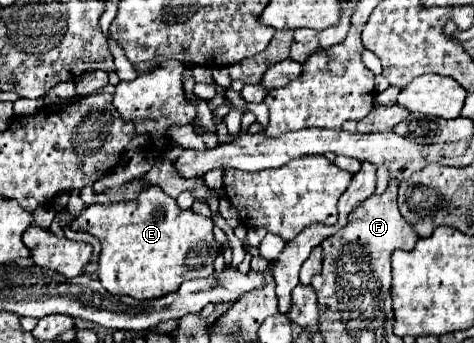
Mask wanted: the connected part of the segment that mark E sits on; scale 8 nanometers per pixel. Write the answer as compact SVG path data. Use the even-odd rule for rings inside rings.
M145 186L145 188L139 192L139 196L137 196L135 200L129 200L129 202L91 204L89 208L85 208L85 210L81 212L79 218L73 220L73 230L83 230L83 232L89 232L89 234L93 234L93 236L99 238L99 242L101 242L103 248L101 248L101 254L99 254L99 270L97 270L97 274L99 274L99 280L101 280L103 288L109 290L111 294L127 294L127 296L133 296L133 298L139 298L139 300L145 300L145 298L159 298L159 296L163 296L163 294L169 294L171 290L177 290L183 280L209 276L211 270L213 270L213 260L215 260L215 256L217 256L217 252L219 252L219 250L217 250L215 236L213 236L213 220L195 214L193 210L181 210L181 208L177 206L175 198L167 196L159 186Z

